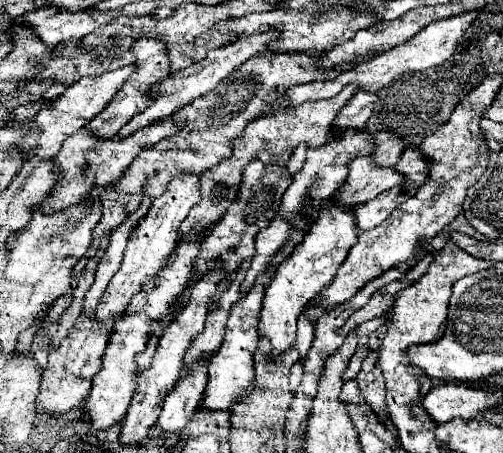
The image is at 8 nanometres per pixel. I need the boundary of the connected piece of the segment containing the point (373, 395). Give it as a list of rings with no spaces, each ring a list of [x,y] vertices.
[[[387,324],[381,326],[379,330],[375,330],[375,332],[369,336],[369,356],[365,358],[363,368],[361,368],[361,372],[357,374],[357,382],[359,382],[361,394],[365,396],[367,404],[369,404],[371,410],[377,414],[377,418],[383,420],[393,432],[397,432],[395,426],[393,426],[393,422],[391,422],[391,418],[389,418],[389,414],[387,414],[387,408],[385,408],[385,380],[383,380],[381,368],[377,366],[377,358],[379,358],[377,350],[379,350],[379,346],[381,346],[381,338],[383,338],[383,334],[385,334],[385,332],[383,332],[385,328],[387,328]]]

